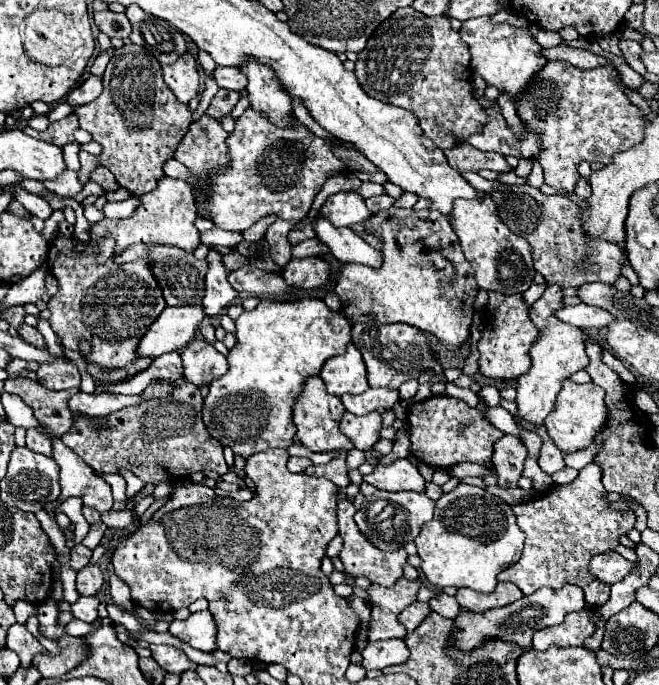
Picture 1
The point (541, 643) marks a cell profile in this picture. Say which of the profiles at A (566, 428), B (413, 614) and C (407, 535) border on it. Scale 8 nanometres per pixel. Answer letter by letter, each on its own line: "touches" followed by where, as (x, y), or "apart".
A: apart
B: apart
C: apart

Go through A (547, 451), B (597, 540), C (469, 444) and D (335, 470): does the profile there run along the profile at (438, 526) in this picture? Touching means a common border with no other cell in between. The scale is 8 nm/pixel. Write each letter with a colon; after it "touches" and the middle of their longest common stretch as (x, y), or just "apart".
A: apart
B: touches (523, 543)
C: apart
D: apart

